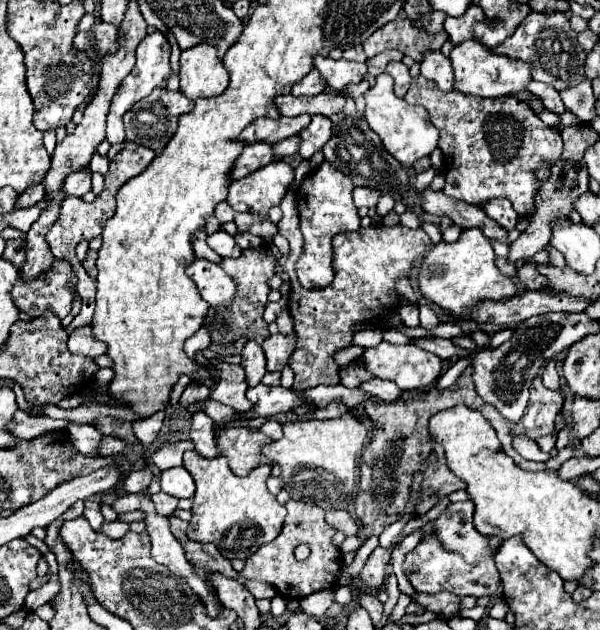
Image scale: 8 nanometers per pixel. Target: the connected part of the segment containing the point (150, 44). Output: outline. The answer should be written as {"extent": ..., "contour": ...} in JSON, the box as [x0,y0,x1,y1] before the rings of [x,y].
{"extent":[107,31,171,145],"contour":[[[159,31],[153,33],[153,35],[147,35],[139,43],[139,47],[137,47],[137,63],[135,63],[133,71],[129,73],[129,77],[125,77],[125,81],[117,89],[117,93],[113,97],[113,103],[111,103],[111,109],[109,109],[109,115],[107,115],[107,141],[111,145],[125,141],[125,131],[123,131],[123,121],[121,121],[125,111],[129,111],[141,97],[149,95],[155,87],[165,87],[165,75],[171,73],[169,53],[171,53],[171,45],[165,39],[165,35],[159,33]]]}

